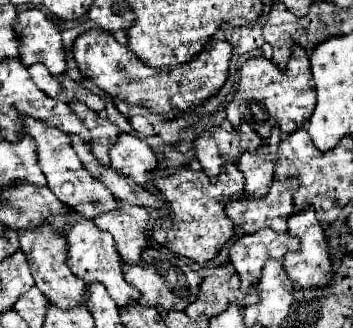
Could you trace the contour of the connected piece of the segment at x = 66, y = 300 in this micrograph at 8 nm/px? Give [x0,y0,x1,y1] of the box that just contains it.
[20,224,88,310]

